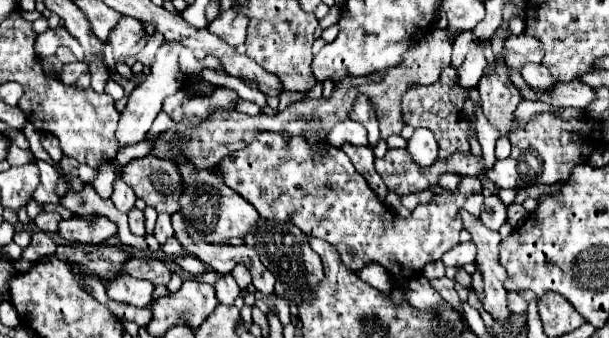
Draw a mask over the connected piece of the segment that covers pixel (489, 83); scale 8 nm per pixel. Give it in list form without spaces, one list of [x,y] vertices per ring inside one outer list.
[[[496,62],[494,74],[482,76],[478,90],[486,120],[500,130],[500,138],[508,136],[514,122],[514,110],[522,98],[518,88],[512,88],[512,82],[500,62]]]

